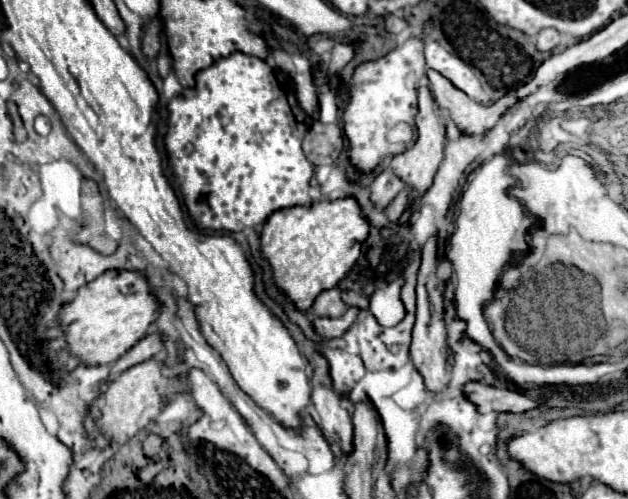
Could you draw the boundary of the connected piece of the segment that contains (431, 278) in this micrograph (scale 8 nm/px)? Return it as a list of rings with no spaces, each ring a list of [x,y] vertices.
[[[429,238],[429,242],[423,246],[423,262],[419,268],[419,282],[417,282],[417,322],[413,326],[413,342],[411,342],[411,360],[415,368],[421,372],[425,380],[425,388],[433,394],[443,392],[449,384],[449,372],[445,368],[445,362],[449,356],[441,356],[441,348],[445,346],[447,332],[443,322],[443,292],[439,290],[437,280],[437,238]]]

